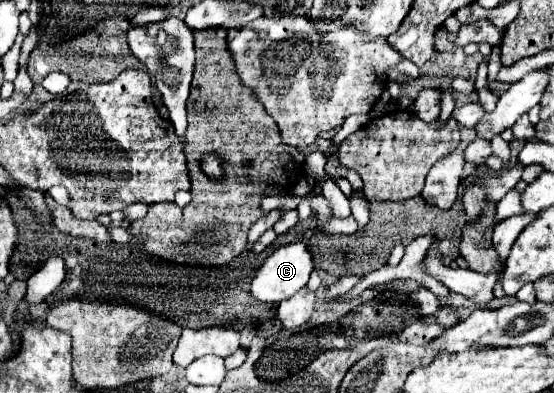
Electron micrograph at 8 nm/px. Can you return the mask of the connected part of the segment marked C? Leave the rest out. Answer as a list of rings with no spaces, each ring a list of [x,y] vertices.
[[[301,243],[279,247],[251,281],[251,295],[261,303],[281,303],[307,285],[313,269],[313,257]]]

